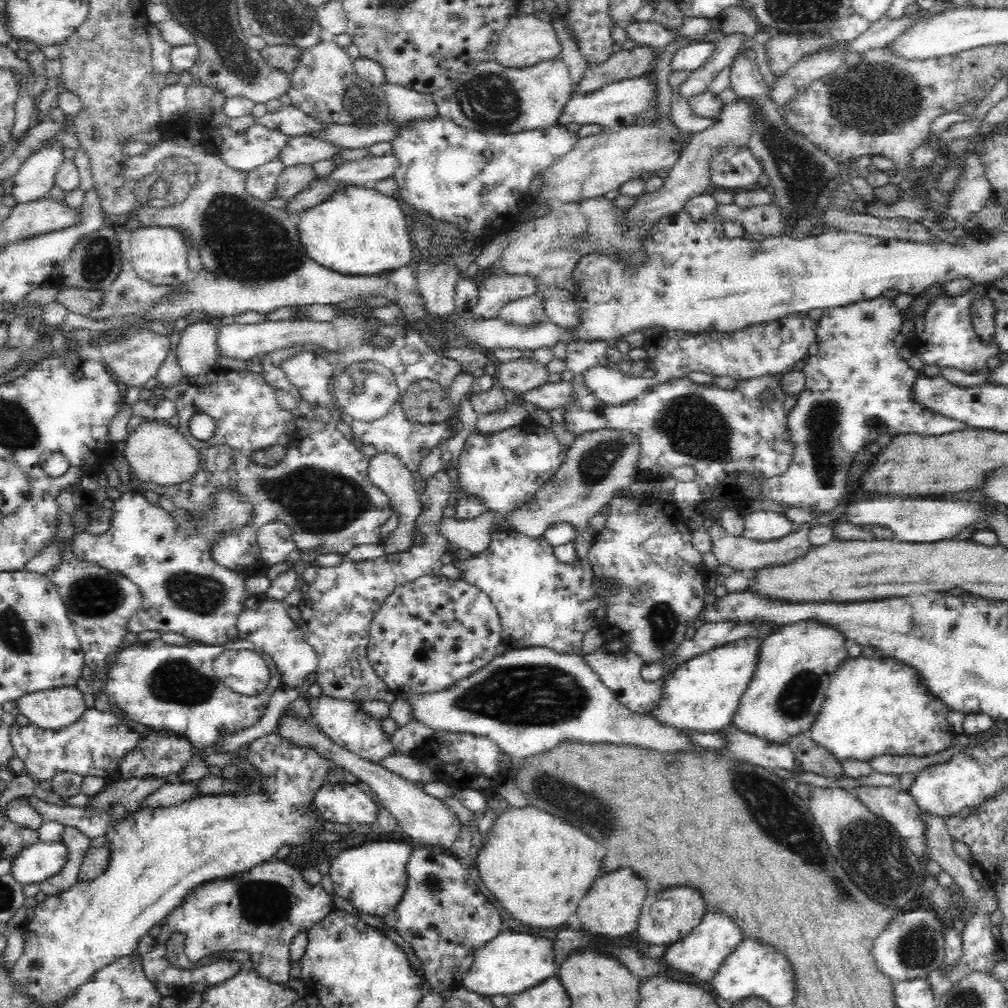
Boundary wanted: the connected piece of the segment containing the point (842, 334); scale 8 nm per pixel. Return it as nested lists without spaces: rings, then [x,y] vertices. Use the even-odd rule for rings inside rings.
[[[878,298],[824,309],[816,326],[818,353],[805,358],[803,370],[806,383],[787,416],[788,436],[793,452],[787,467],[779,475],[758,475],[757,483],[760,484],[762,498],[785,506],[820,509],[825,514],[836,508],[846,496],[846,478],[854,456],[870,442],[876,441],[878,436],[888,434],[892,439],[902,435],[942,436],[969,428],[966,423],[942,416],[916,401],[914,383],[922,372],[911,368],[897,353],[894,339],[901,334],[901,324],[902,314],[892,314],[892,302]]]

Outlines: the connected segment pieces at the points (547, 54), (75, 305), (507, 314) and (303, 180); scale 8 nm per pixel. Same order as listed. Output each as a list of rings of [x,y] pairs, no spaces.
[[[521,12],[511,18],[501,32],[496,50],[495,60],[506,68],[529,68],[541,60],[561,58],[562,46],[553,25],[536,18],[529,12]]]
[[[64,287],[54,291],[52,299],[64,304],[70,313],[89,316],[98,306],[103,304],[102,290],[83,290],[80,288]]]
[[[534,293],[531,296],[508,302],[499,312],[499,319],[512,327],[534,327],[547,320],[545,300],[542,294]]]
[[[313,163],[287,166],[276,182],[276,196],[288,201],[308,188],[316,178]]]

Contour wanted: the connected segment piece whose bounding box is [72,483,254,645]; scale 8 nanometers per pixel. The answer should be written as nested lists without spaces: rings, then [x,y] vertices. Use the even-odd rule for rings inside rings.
[[[236,484],[220,485],[209,496],[207,507],[199,513],[188,509],[167,512],[158,504],[149,501],[138,490],[126,491],[114,501],[111,509],[111,525],[102,534],[92,535],[77,530],[72,538],[75,554],[111,571],[129,578],[142,595],[141,608],[126,623],[125,631],[174,632],[190,642],[208,645],[224,645],[238,639],[237,618],[251,598],[246,588],[247,575],[240,570],[231,570],[219,565],[212,558],[217,541],[228,532],[240,530],[252,522],[254,505],[238,493]]]

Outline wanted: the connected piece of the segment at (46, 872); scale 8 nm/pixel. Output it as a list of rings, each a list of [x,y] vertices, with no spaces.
[[[39,841],[26,847],[13,858],[9,871],[22,886],[55,876],[68,862],[68,845],[60,842]]]

